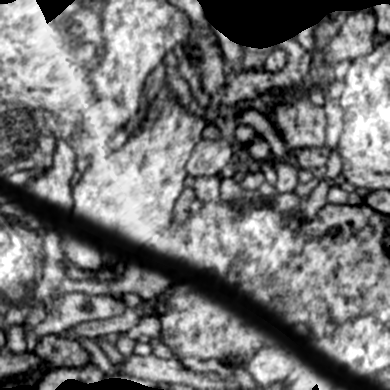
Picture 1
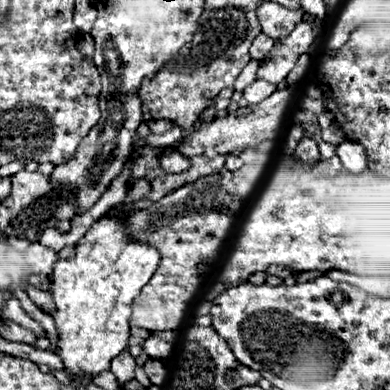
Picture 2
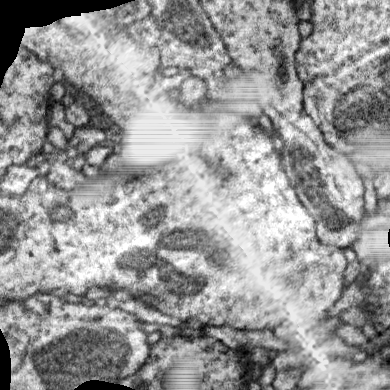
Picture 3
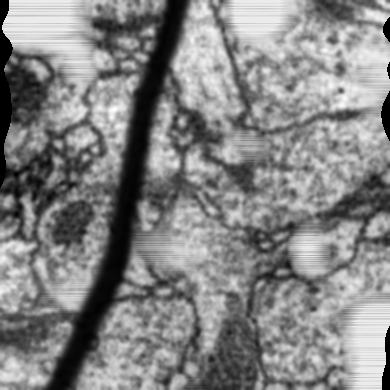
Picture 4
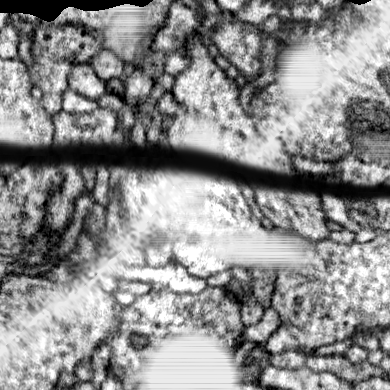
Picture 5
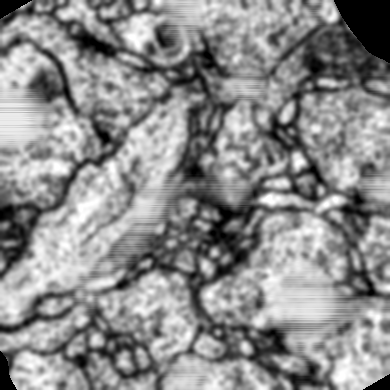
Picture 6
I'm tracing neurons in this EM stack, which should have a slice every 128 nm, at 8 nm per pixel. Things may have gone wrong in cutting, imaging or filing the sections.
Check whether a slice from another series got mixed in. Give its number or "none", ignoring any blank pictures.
none

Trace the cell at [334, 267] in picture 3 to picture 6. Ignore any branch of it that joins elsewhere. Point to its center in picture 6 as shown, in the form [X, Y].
[104, 200]

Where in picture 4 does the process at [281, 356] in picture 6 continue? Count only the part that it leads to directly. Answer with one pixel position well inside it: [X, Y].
[10, 227]

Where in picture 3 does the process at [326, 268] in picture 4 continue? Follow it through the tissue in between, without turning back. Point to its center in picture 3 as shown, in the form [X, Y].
[252, 4]

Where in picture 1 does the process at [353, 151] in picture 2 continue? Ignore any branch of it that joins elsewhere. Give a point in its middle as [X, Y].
[386, 202]

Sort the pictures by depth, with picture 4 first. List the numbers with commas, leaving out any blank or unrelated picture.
4, 6, 5, 1, 3, 2

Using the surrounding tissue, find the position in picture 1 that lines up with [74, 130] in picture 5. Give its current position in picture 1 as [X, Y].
[305, 117]

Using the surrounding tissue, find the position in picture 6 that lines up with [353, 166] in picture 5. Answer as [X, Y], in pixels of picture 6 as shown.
[87, 82]

